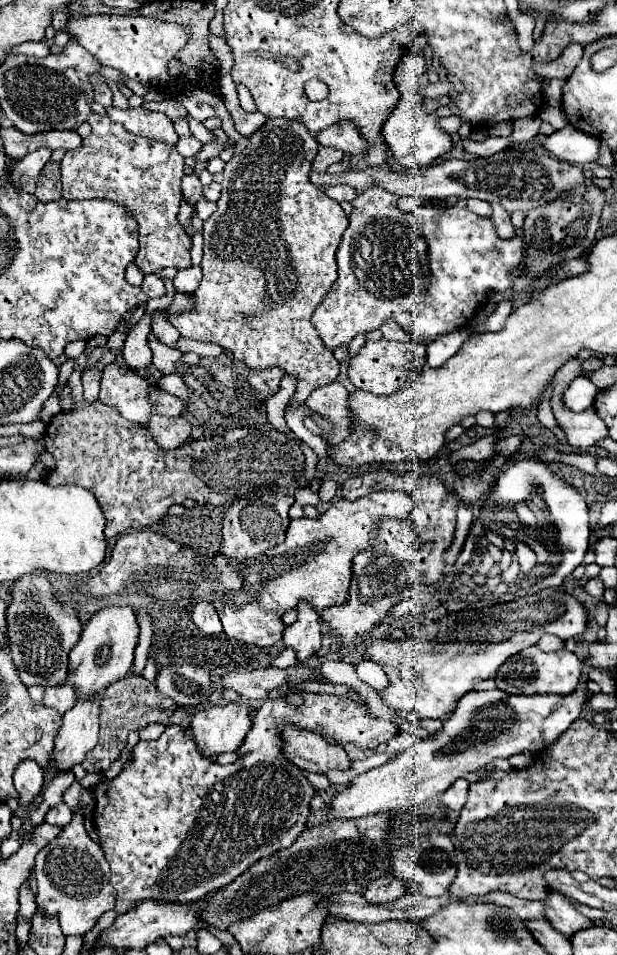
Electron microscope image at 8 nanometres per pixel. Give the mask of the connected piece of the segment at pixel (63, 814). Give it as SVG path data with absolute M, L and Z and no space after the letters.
M60 803L60 805L52 807L52 809L46 813L46 817L44 817L46 823L58 825L58 827L64 827L66 823L70 823L70 819L72 819L72 811L70 811L70 807L68 807L66 803Z

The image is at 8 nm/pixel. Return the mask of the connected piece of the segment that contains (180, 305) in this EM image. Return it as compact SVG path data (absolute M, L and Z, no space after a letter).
M176 293L174 295L174 303L166 309L166 315L172 315L174 311L176 313L180 313L180 311L188 311L192 307L192 299L190 299L190 295L180 295L180 293Z

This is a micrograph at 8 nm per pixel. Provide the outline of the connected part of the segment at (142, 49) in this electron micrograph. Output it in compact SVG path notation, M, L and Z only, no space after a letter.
M86 15L70 17L64 31L74 37L86 51L90 51L100 65L118 69L130 79L140 83L160 83L168 81L166 65L180 47L186 45L186 31L176 23L164 23L160 19L148 17L128 17L128 15Z

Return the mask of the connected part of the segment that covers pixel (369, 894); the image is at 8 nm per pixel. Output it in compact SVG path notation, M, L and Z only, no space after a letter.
M386 875L370 883L370 887L364 893L364 899L370 903L384 903L398 899L402 893L406 893L406 883L394 879L392 875Z

